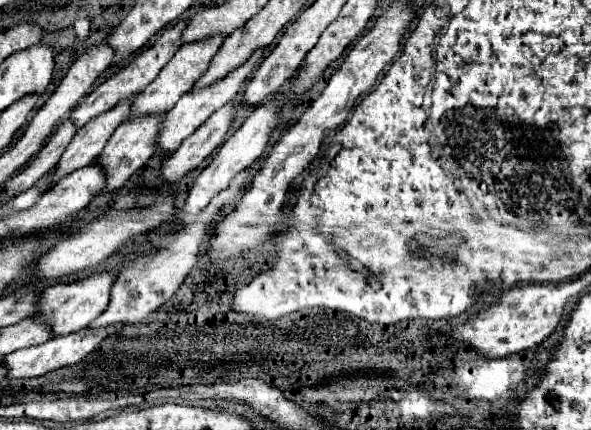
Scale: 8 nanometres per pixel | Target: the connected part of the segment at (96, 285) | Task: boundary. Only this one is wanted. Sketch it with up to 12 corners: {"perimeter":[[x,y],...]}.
{"perimeter":[[116,276],[48,286],[36,316],[52,336],[82,330],[106,310]]}

